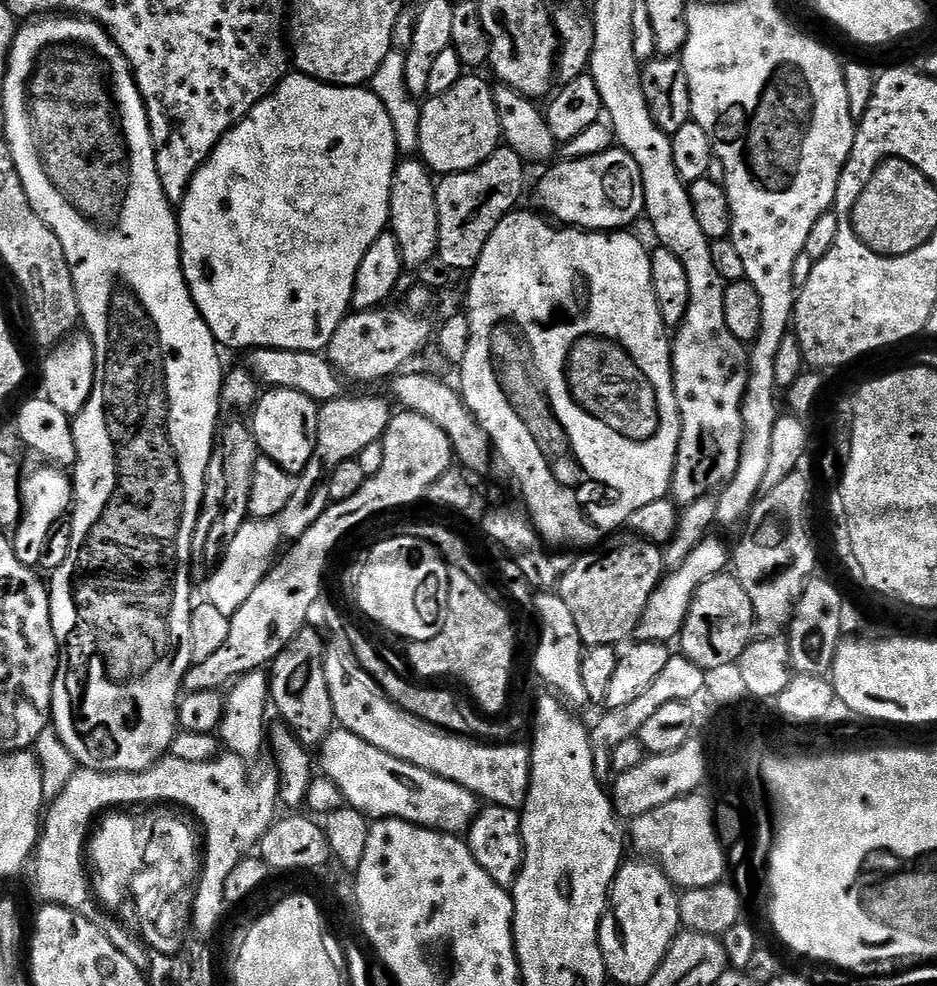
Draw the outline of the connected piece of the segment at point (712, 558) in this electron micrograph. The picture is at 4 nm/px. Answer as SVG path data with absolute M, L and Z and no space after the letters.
M710 536L702 541L687 556L686 562L678 569L673 569L654 590L654 594L636 626L634 636L637 641L668 644L679 637L697 587L710 577L723 575L729 567L732 557L730 548L714 537Z

